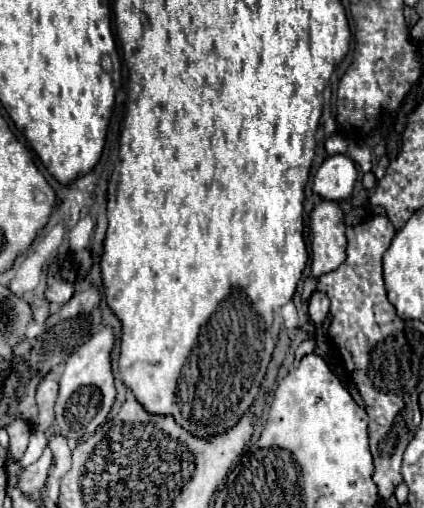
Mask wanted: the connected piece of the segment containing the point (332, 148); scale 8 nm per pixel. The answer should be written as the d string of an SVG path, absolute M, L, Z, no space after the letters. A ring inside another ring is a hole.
M332 135L325 141L325 149L328 156L343 154L347 151L347 141L339 135Z

